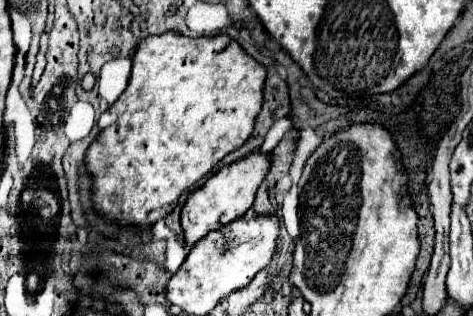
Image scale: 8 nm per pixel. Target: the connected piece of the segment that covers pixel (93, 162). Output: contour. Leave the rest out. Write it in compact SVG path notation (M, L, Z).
M179 33L151 35L137 45L131 61L127 89L109 107L109 113L117 115L117 121L91 143L85 165L93 177L93 209L115 225L147 229L173 211L183 191L189 191L225 155L249 139L255 117L261 111L265 69L225 33L201 39L189 39Z

